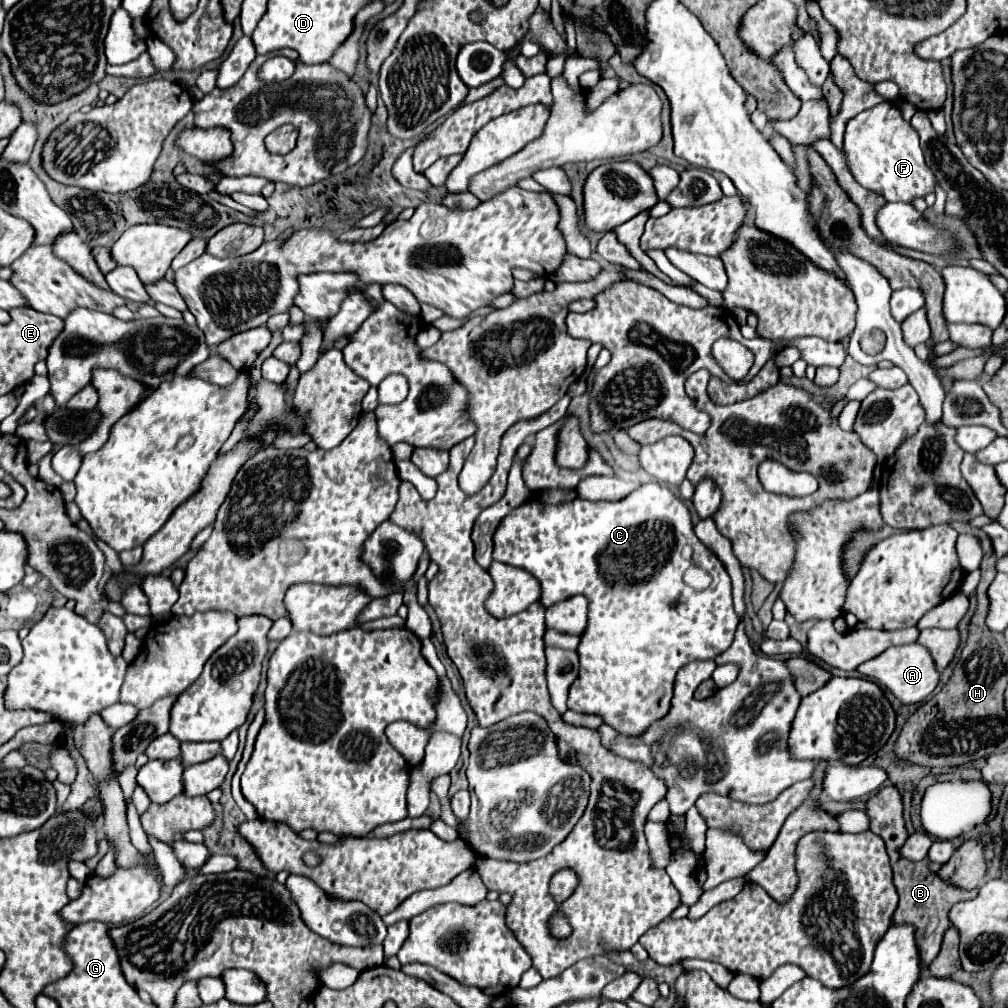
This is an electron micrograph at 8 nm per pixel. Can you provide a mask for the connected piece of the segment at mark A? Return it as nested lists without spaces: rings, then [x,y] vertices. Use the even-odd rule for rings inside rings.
[[[906,644],[906,646],[892,646],[884,650],[880,656],[866,660],[856,668],[856,672],[880,686],[886,686],[902,704],[920,704],[924,698],[936,688],[938,684],[938,672],[932,664],[932,658],[928,656],[928,650],[920,644]]]

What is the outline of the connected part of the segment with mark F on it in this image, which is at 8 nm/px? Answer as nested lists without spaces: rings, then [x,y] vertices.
[[[880,102],[848,120],[844,152],[848,170],[858,180],[858,184],[884,196],[886,202],[912,204],[916,198],[936,192],[936,178],[924,162],[916,130],[902,118],[898,106],[892,102]]]

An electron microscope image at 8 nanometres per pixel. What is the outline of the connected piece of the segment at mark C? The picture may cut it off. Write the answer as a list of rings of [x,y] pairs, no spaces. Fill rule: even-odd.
[[[644,484],[644,486],[636,488],[634,492],[630,492],[628,496],[614,500],[614,502],[610,502],[610,500],[592,502],[592,500],[584,500],[580,496],[576,496],[570,502],[562,502],[562,504],[544,504],[536,498],[528,500],[522,506],[514,508],[498,526],[498,530],[494,534],[494,560],[516,566],[516,568],[524,568],[526,572],[530,572],[542,586],[540,604],[544,608],[550,608],[558,600],[570,598],[572,594],[584,594],[588,598],[588,626],[582,632],[580,644],[576,650],[580,656],[580,668],[578,668],[578,678],[572,682],[570,692],[568,692],[568,708],[574,712],[602,716],[604,724],[608,724],[610,728],[614,728],[616,732],[620,732],[626,738],[638,738],[638,736],[646,734],[648,728],[656,720],[666,716],[666,712],[670,708],[670,700],[672,700],[674,678],[682,666],[686,666],[694,660],[714,660],[718,654],[728,650],[734,640],[738,618],[732,608],[730,576],[726,574],[720,560],[716,560],[716,556],[712,552],[708,552],[708,548],[704,548],[704,544],[700,544],[700,540],[696,540],[688,508],[662,484]],[[691,566],[698,566],[704,572],[708,570],[706,574],[710,575],[712,581],[706,588],[700,589],[700,584],[692,584],[692,576],[690,576],[690,572],[686,572]]]

